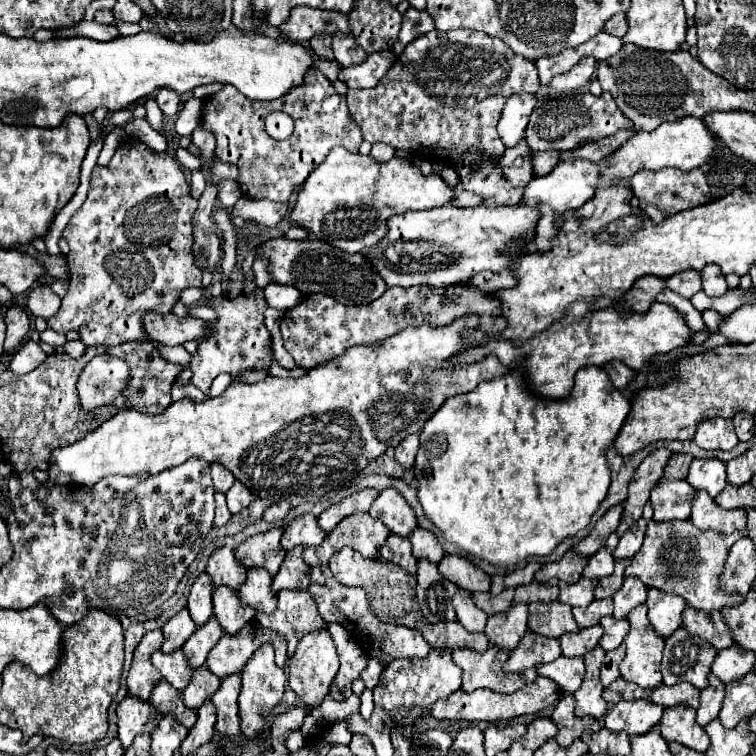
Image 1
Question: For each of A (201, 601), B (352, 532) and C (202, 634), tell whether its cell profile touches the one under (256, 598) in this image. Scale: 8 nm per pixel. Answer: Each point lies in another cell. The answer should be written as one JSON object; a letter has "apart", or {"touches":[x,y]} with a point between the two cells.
{"A":"apart","B":"apart","C":"apart"}

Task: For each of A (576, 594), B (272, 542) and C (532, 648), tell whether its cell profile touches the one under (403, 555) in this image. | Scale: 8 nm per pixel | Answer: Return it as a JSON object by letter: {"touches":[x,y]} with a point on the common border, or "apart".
{"A":"apart","B":"apart","C":"apart"}

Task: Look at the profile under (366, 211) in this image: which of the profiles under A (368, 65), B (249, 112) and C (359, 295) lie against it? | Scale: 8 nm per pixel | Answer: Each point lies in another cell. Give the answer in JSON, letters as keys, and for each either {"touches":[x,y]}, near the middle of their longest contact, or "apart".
{"A":"apart","B":{"touches":[323,160]},"C":{"touches":[335,246]}}

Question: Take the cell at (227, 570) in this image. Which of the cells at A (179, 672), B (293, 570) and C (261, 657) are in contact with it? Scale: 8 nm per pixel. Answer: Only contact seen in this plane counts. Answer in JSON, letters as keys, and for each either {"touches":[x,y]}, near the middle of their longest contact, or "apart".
{"A":"apart","B":"apart","C":"apart"}

